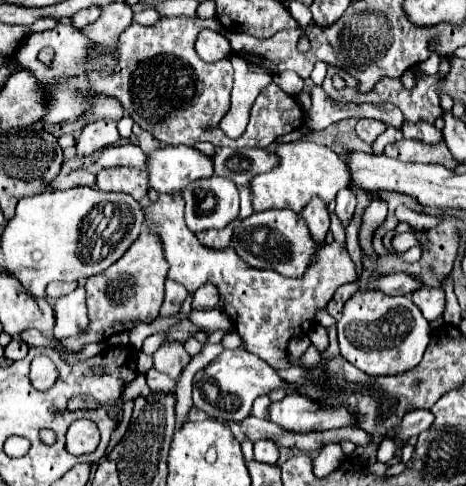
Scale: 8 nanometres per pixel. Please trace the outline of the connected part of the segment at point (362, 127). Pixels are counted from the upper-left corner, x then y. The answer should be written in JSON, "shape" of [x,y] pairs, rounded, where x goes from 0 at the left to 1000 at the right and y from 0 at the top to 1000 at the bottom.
{"shape":[[[770,245],[770,249],[766,249],[766,278],[770,278],[783,294],[792,294],[792,298],[800,298],[800,290],[805,290],[826,265],[830,265],[830,257],[818,253],[818,249],[805,249],[805,245]]]}

